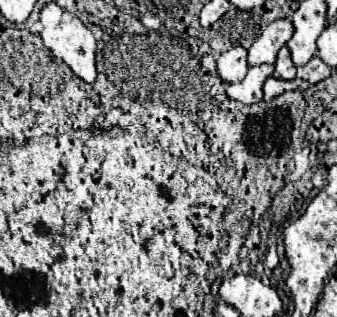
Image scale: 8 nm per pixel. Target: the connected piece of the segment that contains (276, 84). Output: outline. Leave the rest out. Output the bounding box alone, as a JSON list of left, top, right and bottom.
[264,77,310,101]

